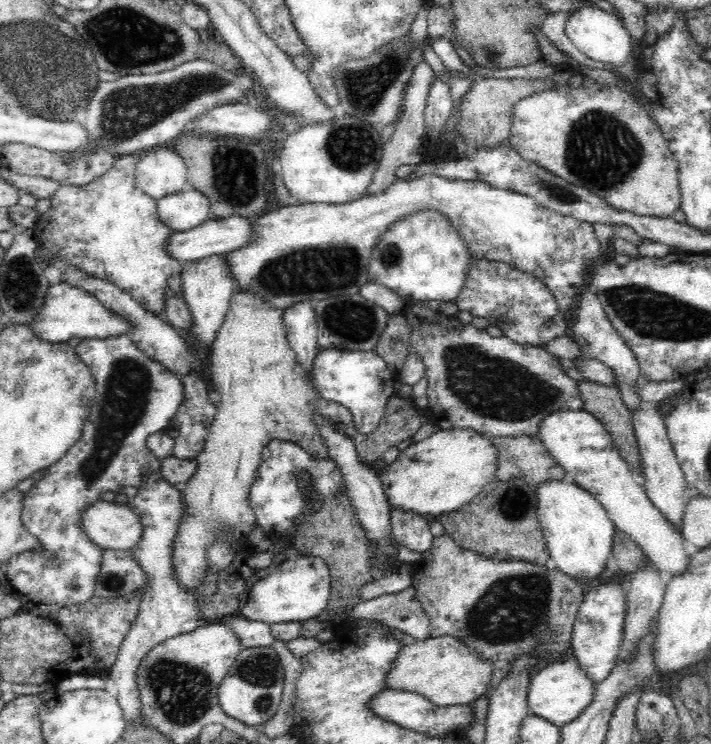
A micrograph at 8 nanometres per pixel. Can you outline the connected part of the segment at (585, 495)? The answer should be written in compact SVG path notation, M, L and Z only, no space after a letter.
M546 479L545 482L538 483L535 489L538 520L548 544L550 557L556 562L556 571L578 581L596 583L606 572L608 558L613 554L615 524L610 520L607 510L595 495L565 479Z

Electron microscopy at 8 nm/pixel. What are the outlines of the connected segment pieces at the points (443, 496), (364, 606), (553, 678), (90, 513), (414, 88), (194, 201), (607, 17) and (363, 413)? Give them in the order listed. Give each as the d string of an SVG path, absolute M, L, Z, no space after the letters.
M441 428L422 441L411 443L406 449L400 451L397 457L398 460L392 466L384 466L382 472L378 472L380 480L392 508L416 512L416 515L438 516L444 512L451 513L458 510L468 504L488 482L495 480L497 450L493 448L492 441L488 440L486 435L472 429Z
M412 586L402 592L358 602L346 619L352 624L360 619L381 620L388 627L402 631L411 640L430 637L429 617Z
M573 656L561 662L554 661L545 668L541 668L531 681L531 689L528 690L530 714L546 718L548 722L555 723L560 728L580 716L584 709L595 700L598 686L594 679L588 677L586 669Z
M96 499L80 512L79 524L102 550L132 551L141 538L140 517L127 505Z
M419 62L414 68L414 74L408 82L407 91L404 99L404 114L397 122L396 131L392 134L392 138L383 142L382 158L380 159L378 168L373 174L372 182L368 185L364 195L372 195L378 191L385 190L390 186L396 178L395 172L399 166L404 164L423 164L423 158L426 152L426 145L423 145L425 136L425 118L424 110L426 110L426 100L430 92L430 86L434 82L435 72L426 63Z
M194 186L164 195L157 201L160 220L173 232L186 232L209 220L210 200Z
M586 6L574 11L565 22L565 34L574 46L588 58L615 67L622 67L634 50L632 48L632 37L629 36L628 29L624 28L622 20L599 7Z
M320 349L312 368L312 386L322 398L348 408L356 429L366 433L376 430L388 399L396 394L391 385L398 379L398 372L388 370L387 362L375 351Z

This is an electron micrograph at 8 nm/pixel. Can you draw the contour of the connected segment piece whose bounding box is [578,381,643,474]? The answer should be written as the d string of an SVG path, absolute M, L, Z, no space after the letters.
M590 381L579 382L578 387L584 399L583 410L592 413L605 426L620 456L631 469L643 474L643 459L639 453L631 412L623 403L620 391L615 386Z

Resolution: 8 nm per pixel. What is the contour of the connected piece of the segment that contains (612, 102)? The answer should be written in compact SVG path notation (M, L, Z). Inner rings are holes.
M566 84L557 87L556 90L547 90L544 93L532 94L532 97L524 98L515 106L514 122L510 128L511 144L519 148L519 154L523 158L530 159L531 162L538 162L544 170L550 170L552 174L566 180L566 182L575 183L576 186L583 186L592 192L601 196L606 205L618 211L627 211L639 216L656 217L656 218L672 218L675 212L681 208L681 188L679 181L679 164L673 157L672 151L668 147L668 142L661 133L661 129L657 126L656 121L647 110L642 109L635 99L627 92L622 92L620 88L574 88L574 86Z

